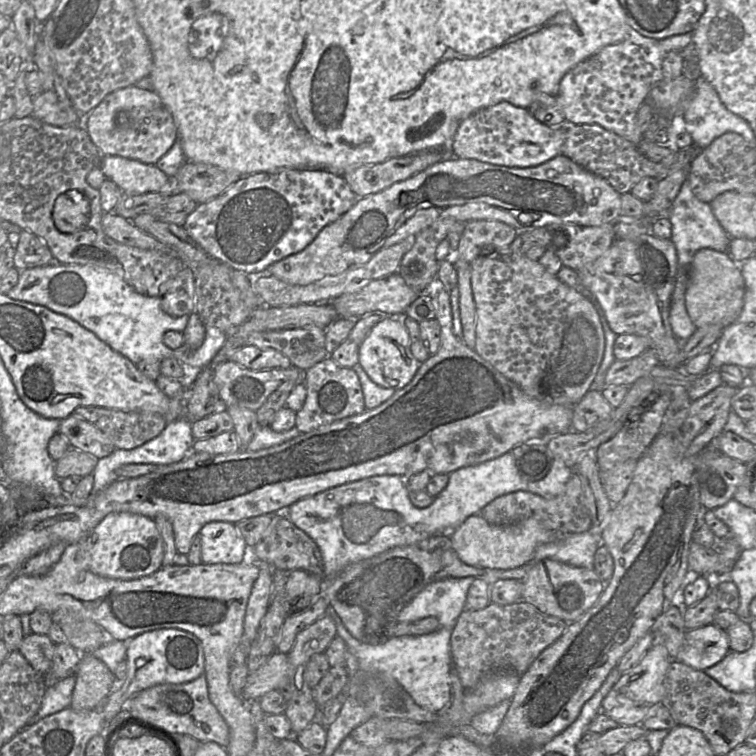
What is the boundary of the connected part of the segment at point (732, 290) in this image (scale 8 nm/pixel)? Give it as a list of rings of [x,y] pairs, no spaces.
[[[712,248],[698,250],[690,264],[690,278],[685,294],[687,313],[696,328],[707,324],[720,325],[724,329],[740,315],[744,306],[745,283],[739,263],[729,252]]]

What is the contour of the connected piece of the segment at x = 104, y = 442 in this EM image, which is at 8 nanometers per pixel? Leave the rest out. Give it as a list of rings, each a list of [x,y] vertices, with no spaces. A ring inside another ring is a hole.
[[[73,413],[60,419],[59,432],[68,439],[70,446],[90,453],[98,459],[116,450],[113,442],[100,428]]]

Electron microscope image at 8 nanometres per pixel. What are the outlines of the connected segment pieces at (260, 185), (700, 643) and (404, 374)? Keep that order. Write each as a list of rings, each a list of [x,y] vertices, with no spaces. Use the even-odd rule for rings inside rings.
[[[282,169],[242,176],[221,195],[198,204],[183,228],[210,257],[249,276],[259,276],[272,264],[305,249],[325,226],[335,222],[357,201],[342,176],[325,170]]]
[[[716,624],[688,630],[675,660],[704,671],[720,662],[730,652],[727,632]]]
[[[382,315],[382,320],[371,329],[369,334],[361,343],[358,354],[358,364],[367,373],[369,378],[377,385],[386,389],[393,389],[395,391],[402,389],[410,383],[421,364],[411,352],[409,334],[402,323],[401,318],[388,317],[388,315]]]

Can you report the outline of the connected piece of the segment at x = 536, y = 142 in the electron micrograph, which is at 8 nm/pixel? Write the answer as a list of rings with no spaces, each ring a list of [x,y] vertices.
[[[503,101],[464,119],[459,124],[448,149],[456,158],[474,159],[498,166],[526,168],[538,166],[560,155],[564,140],[564,127],[549,127],[535,119],[528,109]]]

